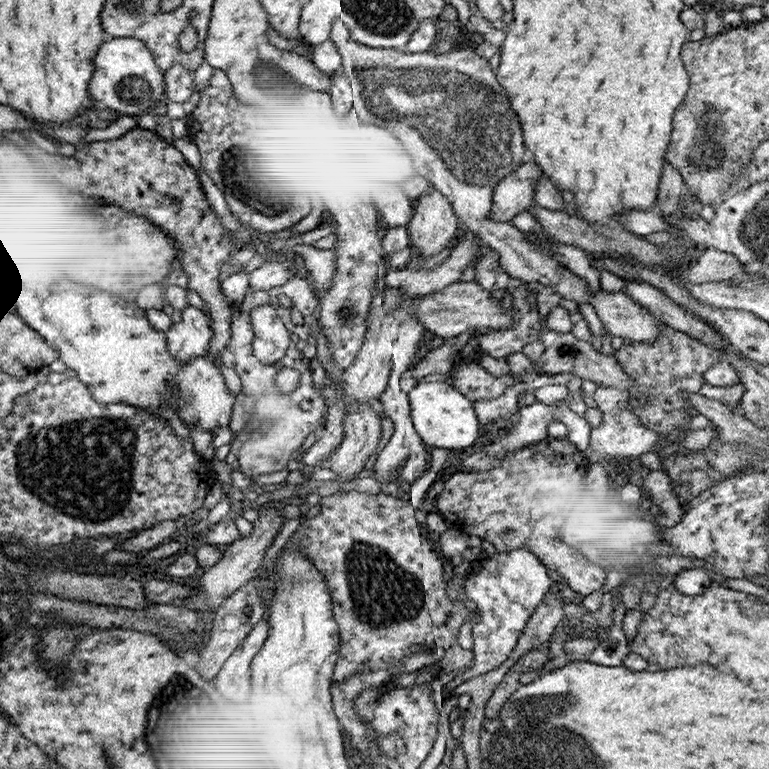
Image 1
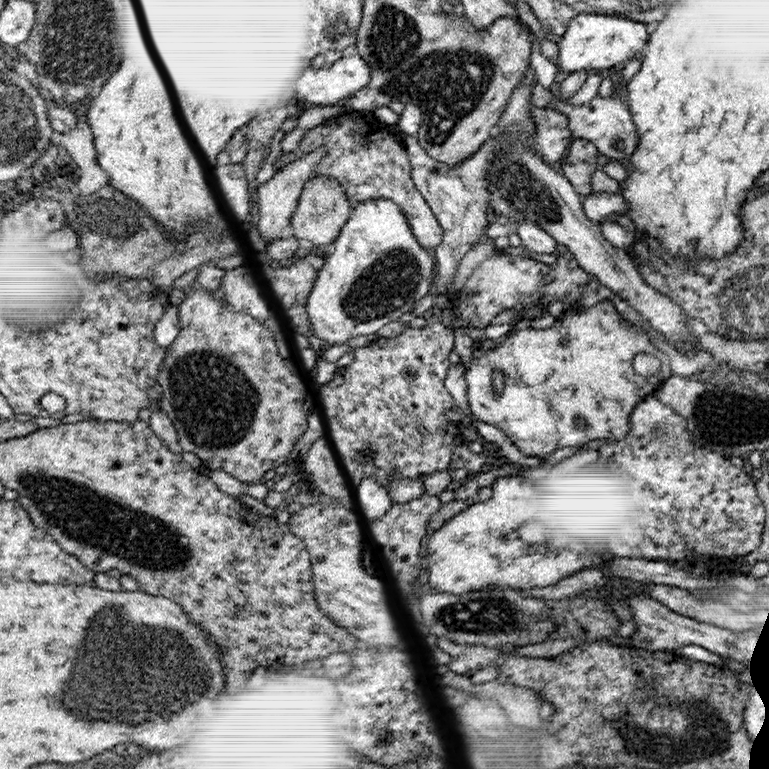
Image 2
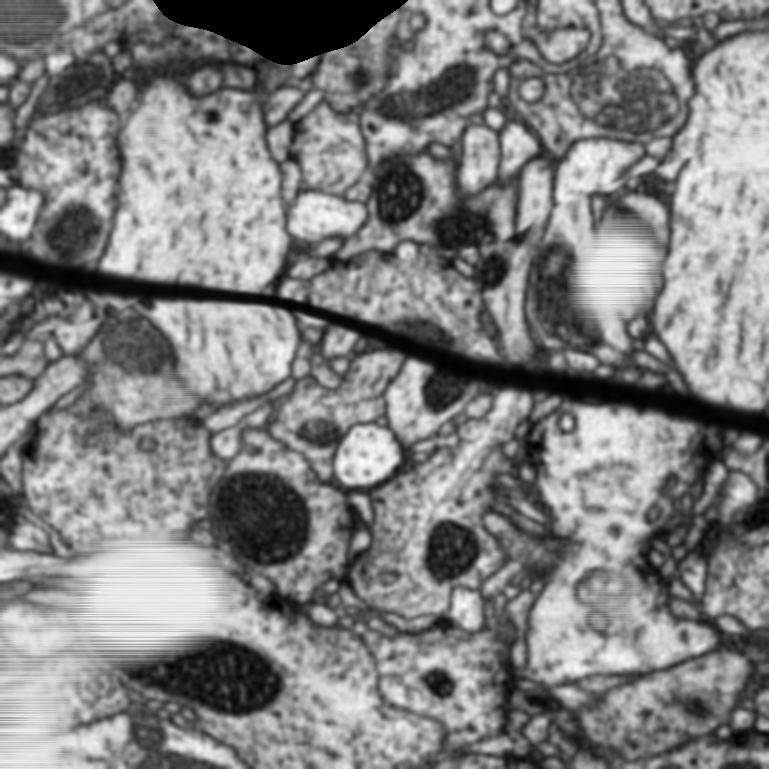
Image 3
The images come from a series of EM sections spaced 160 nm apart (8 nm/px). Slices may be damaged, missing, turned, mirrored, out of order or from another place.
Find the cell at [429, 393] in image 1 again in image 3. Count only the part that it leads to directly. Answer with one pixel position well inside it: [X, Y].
[368, 455]

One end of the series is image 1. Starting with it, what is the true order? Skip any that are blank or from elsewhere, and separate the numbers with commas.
1, 2, 3

